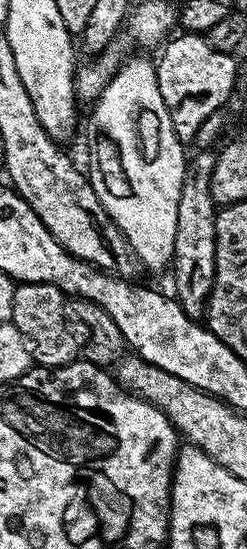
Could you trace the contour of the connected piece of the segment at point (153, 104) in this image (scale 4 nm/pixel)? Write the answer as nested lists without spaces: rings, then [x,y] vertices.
[[[125,58],[116,71],[116,76],[102,89],[102,93],[91,104],[92,107],[92,171],[87,172],[89,181],[92,182],[94,193],[98,193],[98,201],[106,209],[106,213],[118,225],[118,229],[127,237],[128,245],[136,256],[141,268],[149,267],[152,271],[160,271],[169,266],[174,253],[174,229],[178,225],[178,193],[182,193],[182,177],[186,166],[185,144],[174,133],[174,125],[170,121],[170,113],[166,109],[166,101],[162,101],[162,89],[158,89],[158,77],[156,76],[156,63],[148,59]]]

